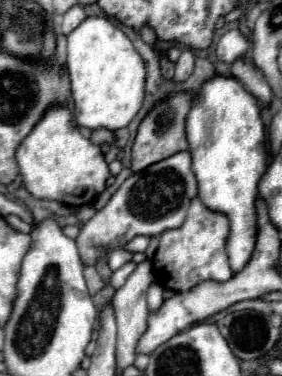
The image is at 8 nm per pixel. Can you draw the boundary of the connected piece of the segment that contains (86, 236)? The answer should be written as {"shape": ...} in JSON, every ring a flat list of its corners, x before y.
{"shape":[[180,151,164,161,150,165,148,169,130,175,112,199,96,211,92,219,82,225,82,231,76,239,78,253,84,263,94,265,98,257,106,255,110,249,120,249,126,241,136,235,160,235,168,229,176,229,184,223,190,201,196,197,196,177,192,173,190,151]]}

